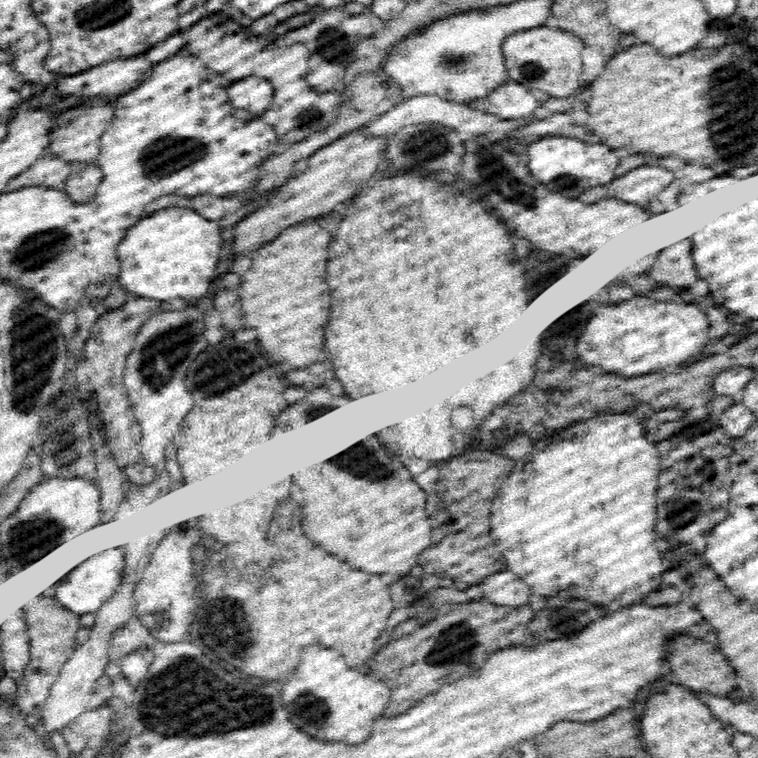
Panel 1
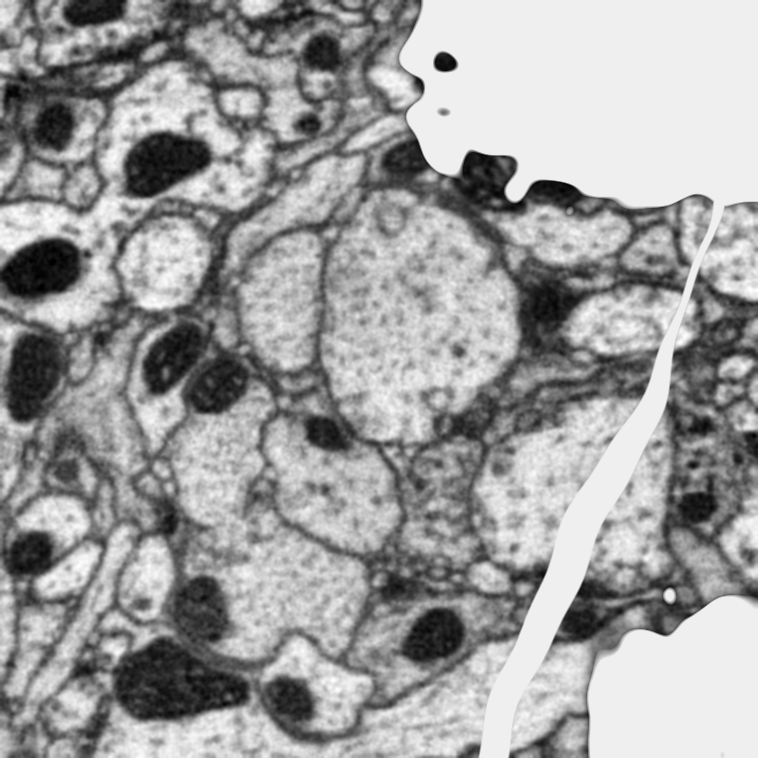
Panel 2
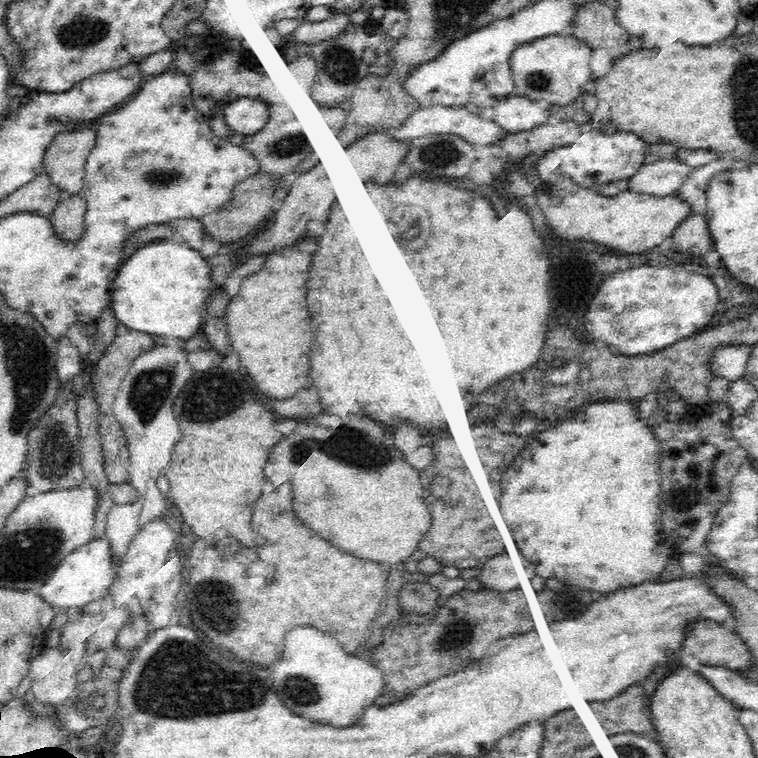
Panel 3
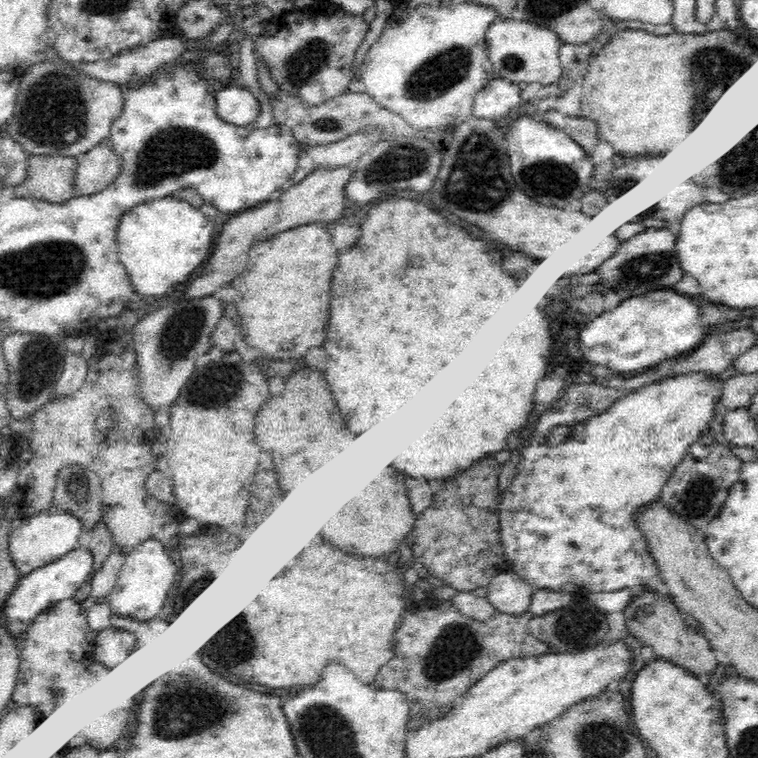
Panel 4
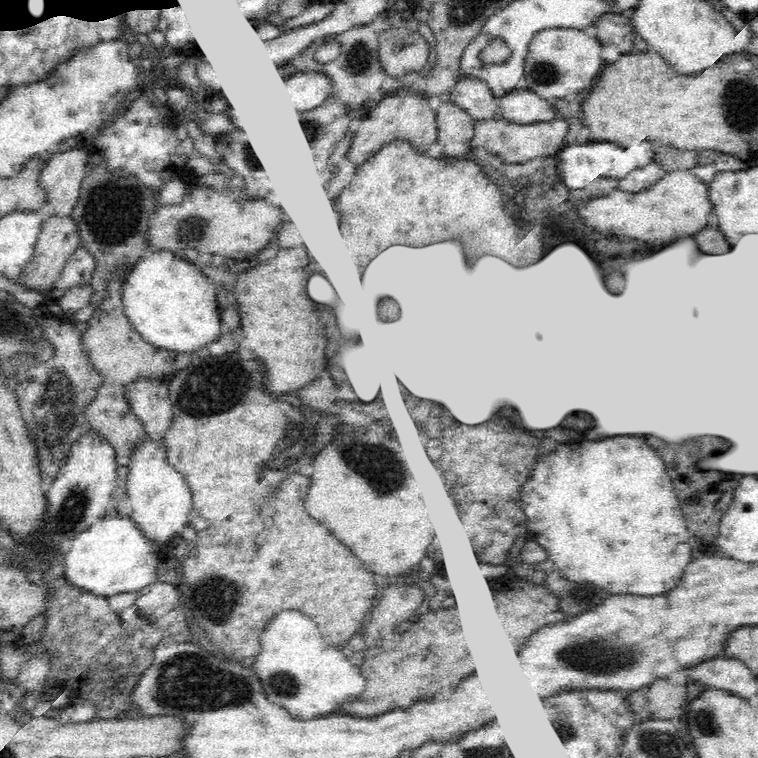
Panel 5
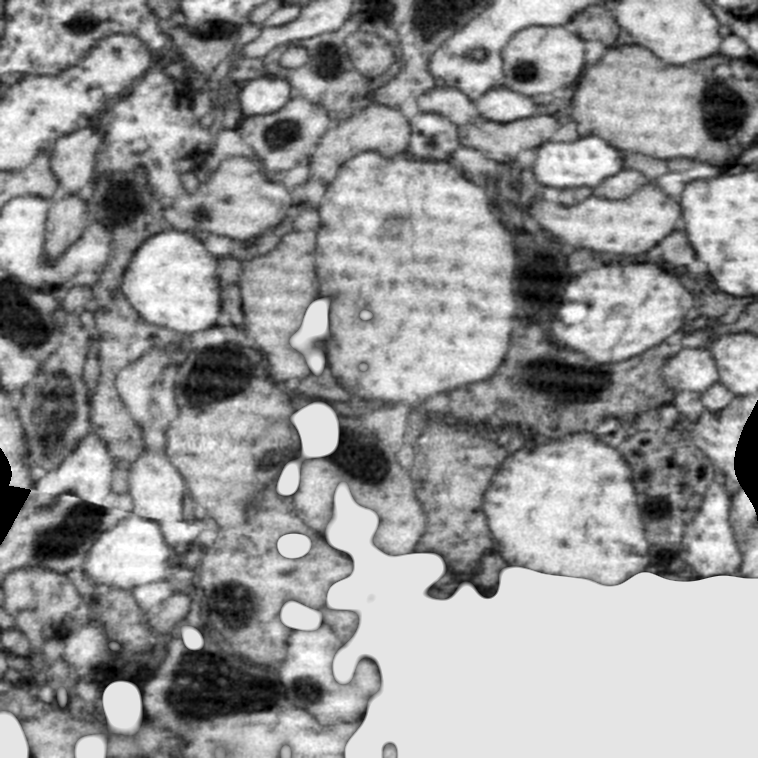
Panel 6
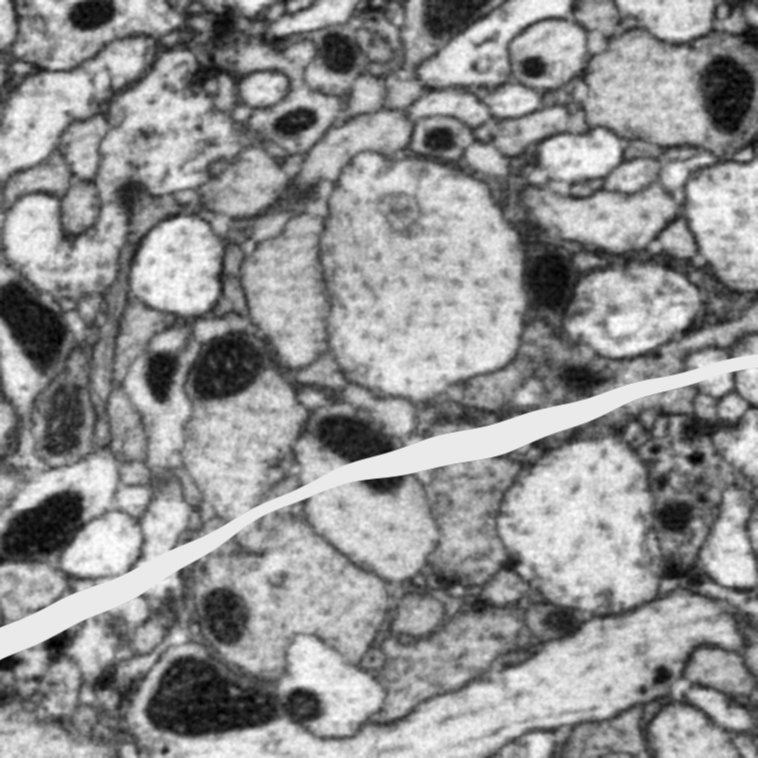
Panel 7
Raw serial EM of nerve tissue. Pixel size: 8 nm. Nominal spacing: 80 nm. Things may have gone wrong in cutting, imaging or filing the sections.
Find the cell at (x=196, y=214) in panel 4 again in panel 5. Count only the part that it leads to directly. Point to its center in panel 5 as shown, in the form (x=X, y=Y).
(x=173, y=305)

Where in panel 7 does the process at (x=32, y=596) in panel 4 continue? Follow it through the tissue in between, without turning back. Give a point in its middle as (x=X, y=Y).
(x=112, y=545)

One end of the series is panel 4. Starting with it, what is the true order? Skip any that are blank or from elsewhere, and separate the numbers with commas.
4, 2, 1, 3, 7, 6, 5

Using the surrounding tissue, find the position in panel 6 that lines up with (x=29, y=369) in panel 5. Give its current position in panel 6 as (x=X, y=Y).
(x=28, y=358)

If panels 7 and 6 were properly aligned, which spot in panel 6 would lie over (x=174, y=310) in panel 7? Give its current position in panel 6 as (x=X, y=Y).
(x=166, y=320)

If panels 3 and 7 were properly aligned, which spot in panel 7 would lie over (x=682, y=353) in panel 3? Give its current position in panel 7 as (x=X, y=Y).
(x=667, y=358)

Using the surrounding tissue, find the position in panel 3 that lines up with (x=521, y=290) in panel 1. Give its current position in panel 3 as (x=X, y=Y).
(x=545, y=287)

